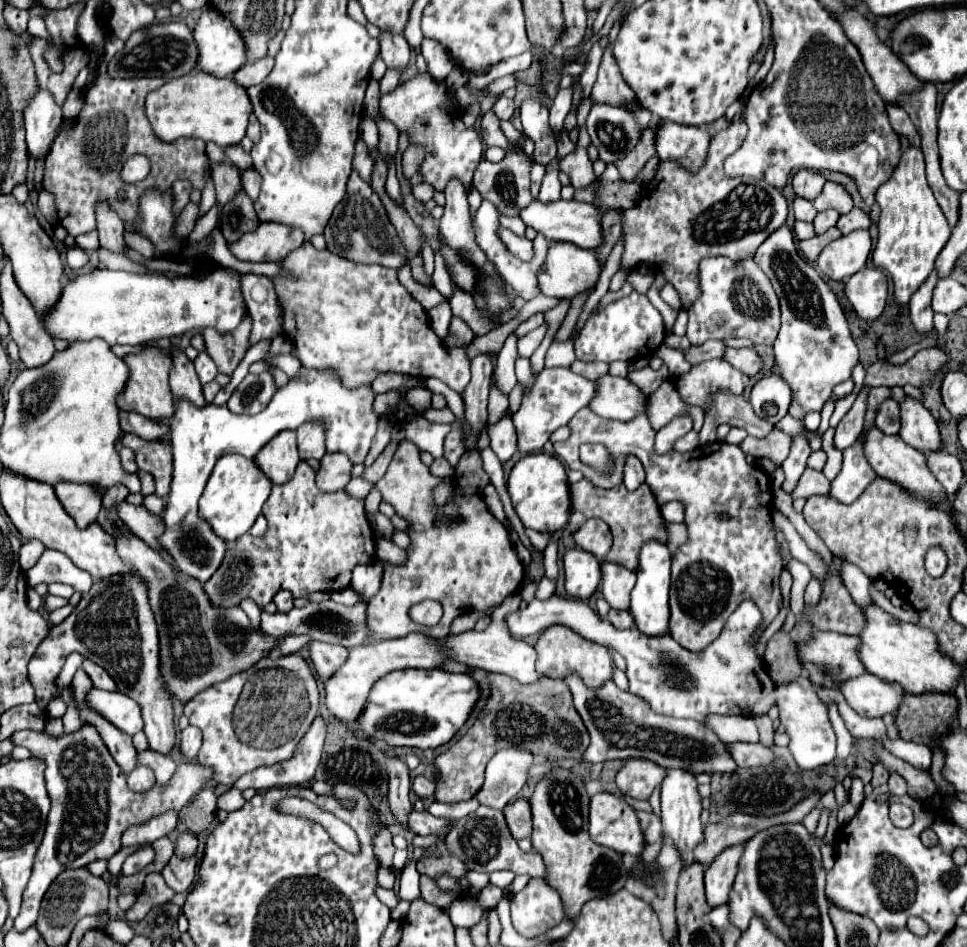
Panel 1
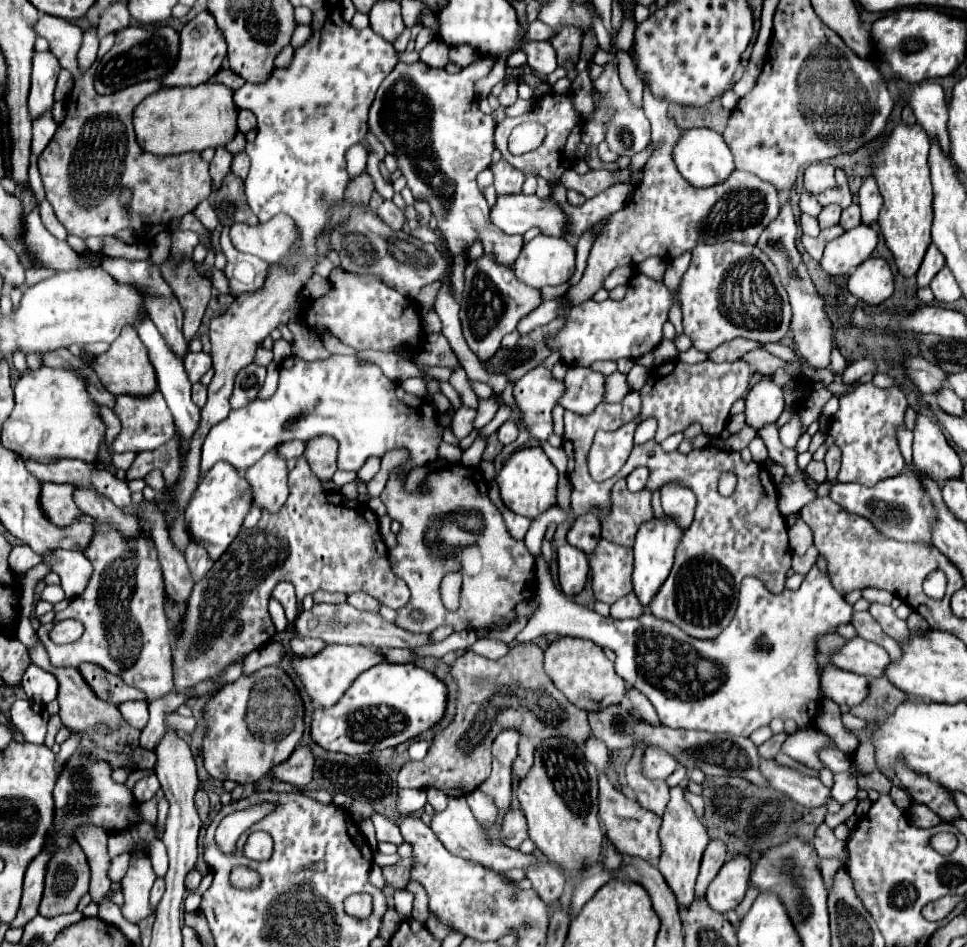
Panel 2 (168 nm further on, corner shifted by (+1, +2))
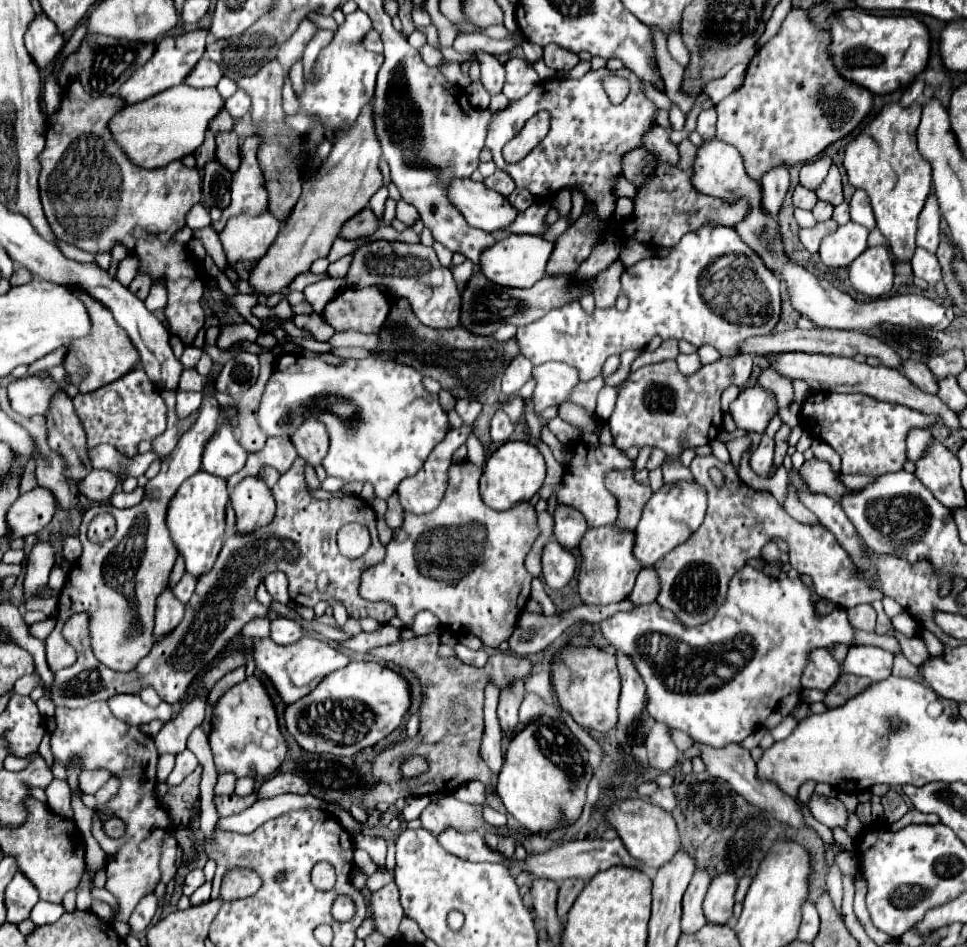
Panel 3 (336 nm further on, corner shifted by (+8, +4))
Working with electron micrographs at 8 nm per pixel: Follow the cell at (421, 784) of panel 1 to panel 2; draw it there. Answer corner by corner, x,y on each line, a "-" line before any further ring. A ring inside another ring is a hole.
434,787
424,789
424,791
426,791
426,797
428,797
428,803
430,803
436,811
442,811
442,809
446,807
446,803
448,803
446,793
442,793
440,789
434,789

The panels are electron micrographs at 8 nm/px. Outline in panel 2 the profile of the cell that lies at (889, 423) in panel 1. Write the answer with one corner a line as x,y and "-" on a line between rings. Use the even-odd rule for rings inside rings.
902,425
902,427
898,427
896,437
898,437
900,451
904,455
904,461
912,461
912,431
906,425

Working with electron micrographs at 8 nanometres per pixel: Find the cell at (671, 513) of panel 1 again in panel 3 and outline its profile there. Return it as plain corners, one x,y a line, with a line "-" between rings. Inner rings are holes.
749,353
739,357
723,357
711,365
701,367
695,375
687,377
677,369
675,361
661,361
631,371
625,381
617,385
617,403
609,419
615,447
627,451
629,447
659,447
665,451
663,479
673,483
677,479
691,479
691,471
679,463
685,449
711,443
723,425
719,397
729,385
743,387
751,375
753,357

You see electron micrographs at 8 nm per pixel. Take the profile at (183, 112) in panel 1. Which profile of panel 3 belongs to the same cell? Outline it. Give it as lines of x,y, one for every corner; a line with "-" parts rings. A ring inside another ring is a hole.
187,85
171,87
141,103
125,105
109,123
109,131
115,135
119,149
131,163
145,169
165,167
171,161
191,155
205,139
209,121
223,109
223,99
217,89
195,89

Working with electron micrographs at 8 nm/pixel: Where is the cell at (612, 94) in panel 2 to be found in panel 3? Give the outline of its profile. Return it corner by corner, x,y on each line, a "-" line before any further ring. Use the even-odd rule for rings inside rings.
655,125
647,131
647,137
643,139
643,149
651,151
661,163
673,167
675,163
679,163
679,149
675,143
669,141
669,133
661,125

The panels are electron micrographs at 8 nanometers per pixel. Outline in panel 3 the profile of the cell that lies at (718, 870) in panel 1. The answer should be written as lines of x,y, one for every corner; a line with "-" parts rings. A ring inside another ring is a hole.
723,873
715,877
703,901
703,913
707,921
715,925
727,925
733,915
733,895
737,889
737,877

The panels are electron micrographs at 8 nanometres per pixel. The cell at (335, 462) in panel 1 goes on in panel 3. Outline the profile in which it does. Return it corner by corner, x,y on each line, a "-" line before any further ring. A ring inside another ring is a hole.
303,419
303,423
291,435
291,441
297,447
299,457
303,457
313,467
323,461
329,449
327,429
323,423
319,423
319,419

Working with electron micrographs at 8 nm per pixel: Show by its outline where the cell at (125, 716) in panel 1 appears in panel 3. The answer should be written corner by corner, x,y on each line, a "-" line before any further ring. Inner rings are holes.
115,695
109,701
109,707
113,711
113,715
129,725
145,725
153,719
171,719
171,705
163,703
161,707
149,707
147,703
143,703
139,699
139,695

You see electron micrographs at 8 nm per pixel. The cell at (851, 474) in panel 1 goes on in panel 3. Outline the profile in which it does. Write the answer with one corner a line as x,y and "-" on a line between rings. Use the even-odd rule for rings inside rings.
811,393
801,405
801,427
813,437
829,443
841,455
843,473
859,473
879,477
883,473
901,471
907,461
905,439
911,429
931,429
939,419
921,411
887,403
863,393

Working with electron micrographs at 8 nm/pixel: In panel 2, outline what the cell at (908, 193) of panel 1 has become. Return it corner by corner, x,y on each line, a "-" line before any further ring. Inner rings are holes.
896,125
890,133
884,149
874,157
874,177
884,197
884,207
880,209
878,225
884,235
886,247
890,249
894,263
902,277
914,277
920,269
920,263
926,255
926,249
932,243
932,183
928,171
928,149
930,139
926,131
916,125

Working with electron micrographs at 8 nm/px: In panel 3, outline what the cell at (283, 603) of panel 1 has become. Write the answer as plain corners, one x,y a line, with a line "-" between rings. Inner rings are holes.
273,571
271,575
267,575
265,579
265,585
267,585
267,591
269,595
279,601
279,603
289,603
289,593
287,593
287,577
281,573
281,571

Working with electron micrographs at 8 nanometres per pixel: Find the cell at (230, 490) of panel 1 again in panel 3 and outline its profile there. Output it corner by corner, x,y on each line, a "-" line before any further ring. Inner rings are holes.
199,471
191,479
187,479
175,493
175,499
171,499
171,507
167,511
167,527
179,555
183,555
185,559
185,569
195,577
209,573
221,551
227,503
229,493
225,479
209,475
205,471

